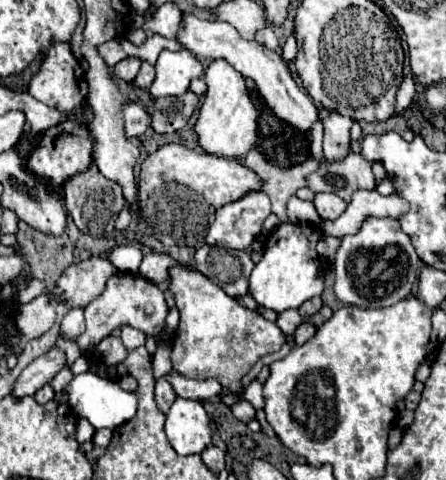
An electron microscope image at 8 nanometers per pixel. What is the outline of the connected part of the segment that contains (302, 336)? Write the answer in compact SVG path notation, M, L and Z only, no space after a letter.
M304 321L304 323L298 325L298 329L294 331L294 343L296 343L296 345L304 345L314 333L316 333L316 327L314 327L312 323Z

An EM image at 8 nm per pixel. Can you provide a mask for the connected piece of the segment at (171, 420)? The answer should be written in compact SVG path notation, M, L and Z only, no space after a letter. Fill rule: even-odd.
M176 397L166 415L166 435L178 455L198 455L212 443L210 417L200 401Z

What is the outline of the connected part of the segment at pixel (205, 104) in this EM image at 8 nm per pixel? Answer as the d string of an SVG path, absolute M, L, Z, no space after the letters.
M216 59L204 71L204 81L208 85L208 91L200 105L198 121L194 125L198 145L210 155L242 161L248 155L248 151L254 147L256 137L258 137L258 133L256 133L258 111L248 97L244 77L242 77L242 73L232 69L232 65L228 65L226 61Z

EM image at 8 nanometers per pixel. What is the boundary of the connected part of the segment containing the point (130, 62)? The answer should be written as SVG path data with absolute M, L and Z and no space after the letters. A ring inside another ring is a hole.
M128 57L128 59L122 59L120 63L114 65L114 73L116 73L116 77L130 83L130 81L134 81L136 73L140 71L140 65L142 65L142 61L138 57Z

